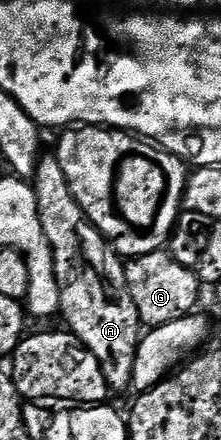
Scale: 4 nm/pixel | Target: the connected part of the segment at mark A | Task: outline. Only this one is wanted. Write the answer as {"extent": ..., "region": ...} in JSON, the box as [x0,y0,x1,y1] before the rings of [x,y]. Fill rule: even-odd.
{"extent":[31,154,143,393],"region":[[[45,154],[38,159],[31,187],[37,199],[41,225],[53,251],[53,273],[61,291],[60,315],[69,323],[66,324],[68,331],[95,354],[110,389],[114,393],[130,391],[143,325],[127,286],[122,257],[113,251],[99,229],[90,224],[85,211],[71,194],[67,174],[63,174],[63,166],[56,155]]]}

